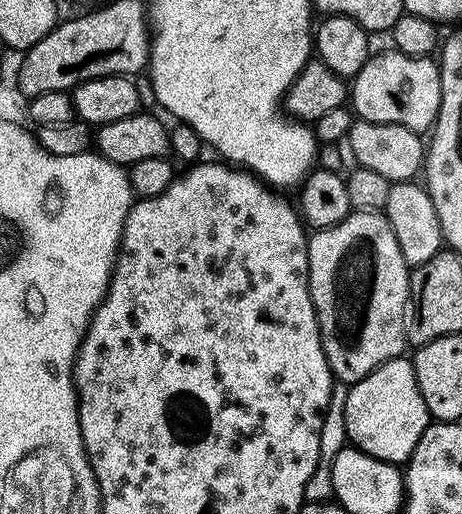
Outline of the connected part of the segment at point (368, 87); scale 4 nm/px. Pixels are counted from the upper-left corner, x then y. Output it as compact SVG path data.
M396 48L388 49L381 51L380 54L379 51L372 53L367 63L361 68L361 72L355 75L350 83L349 102L354 113L365 122L401 124L416 132L430 131L435 125L435 117L439 114L441 104L441 80L436 59L431 56L415 57L403 54Z

